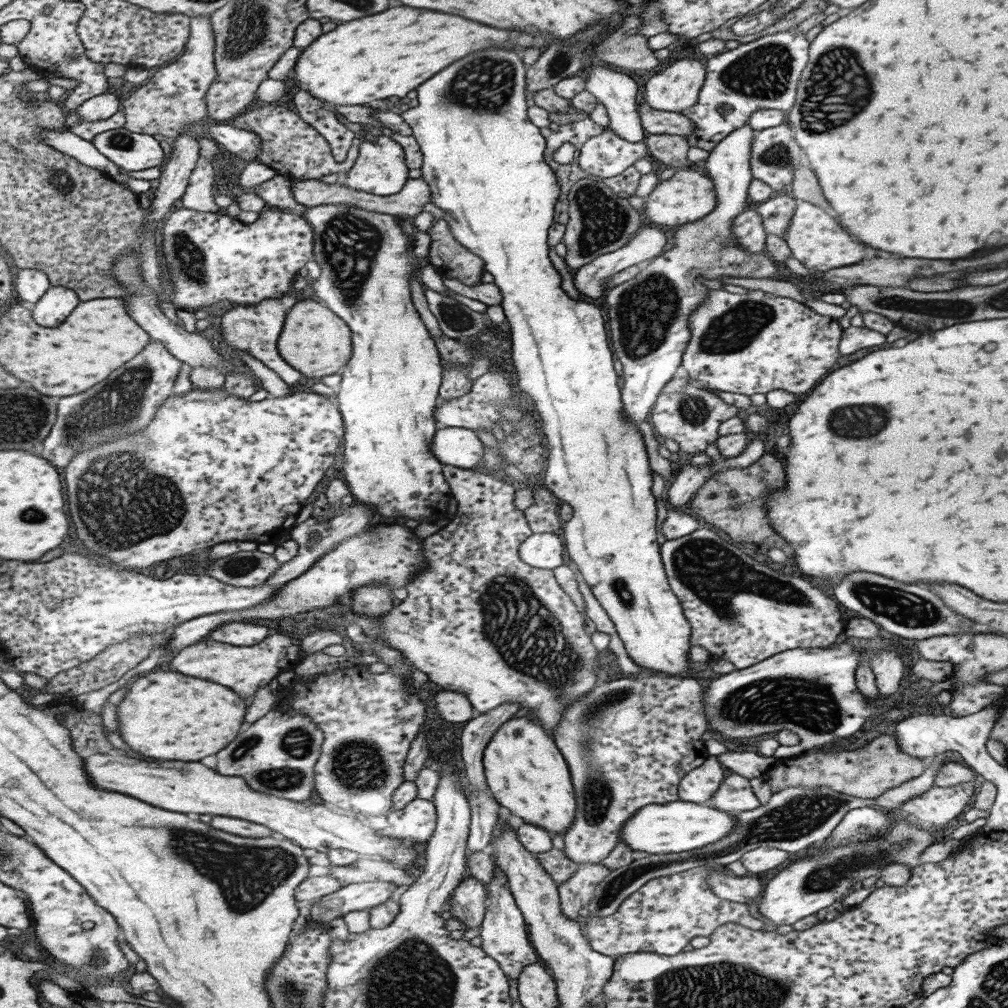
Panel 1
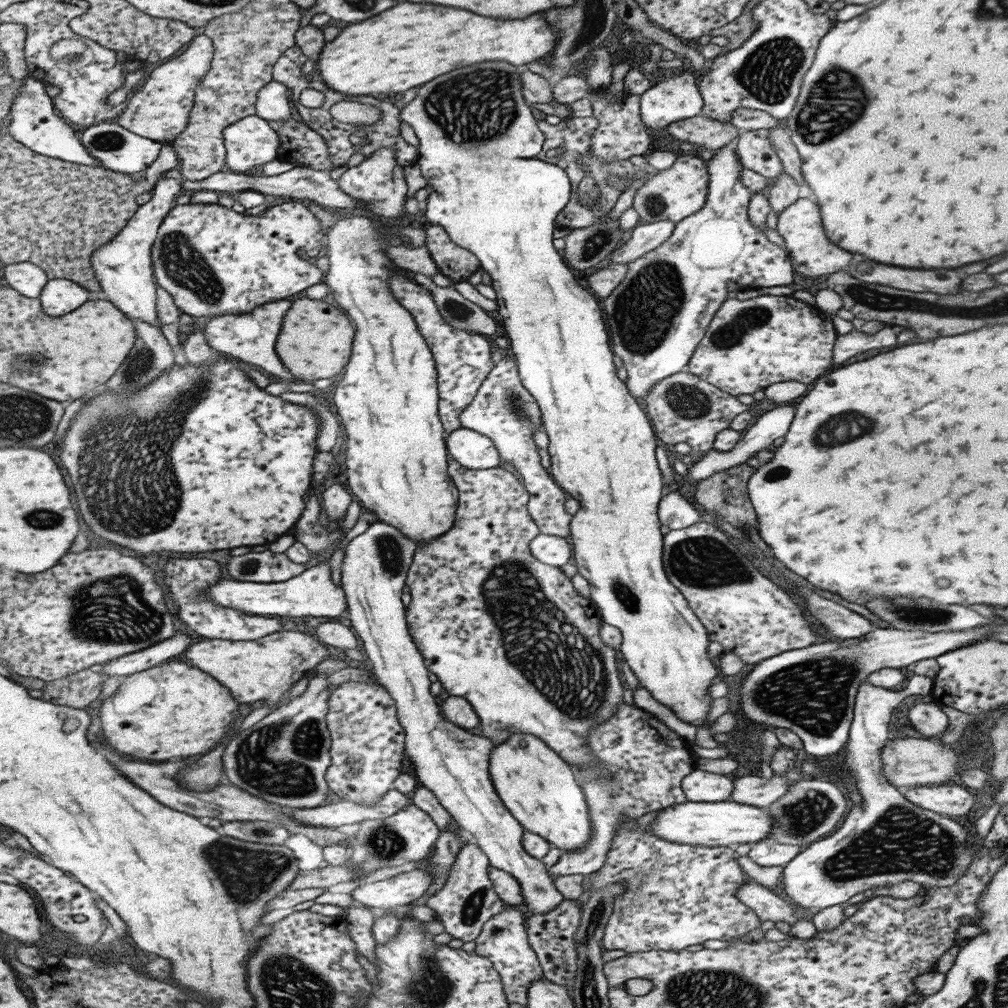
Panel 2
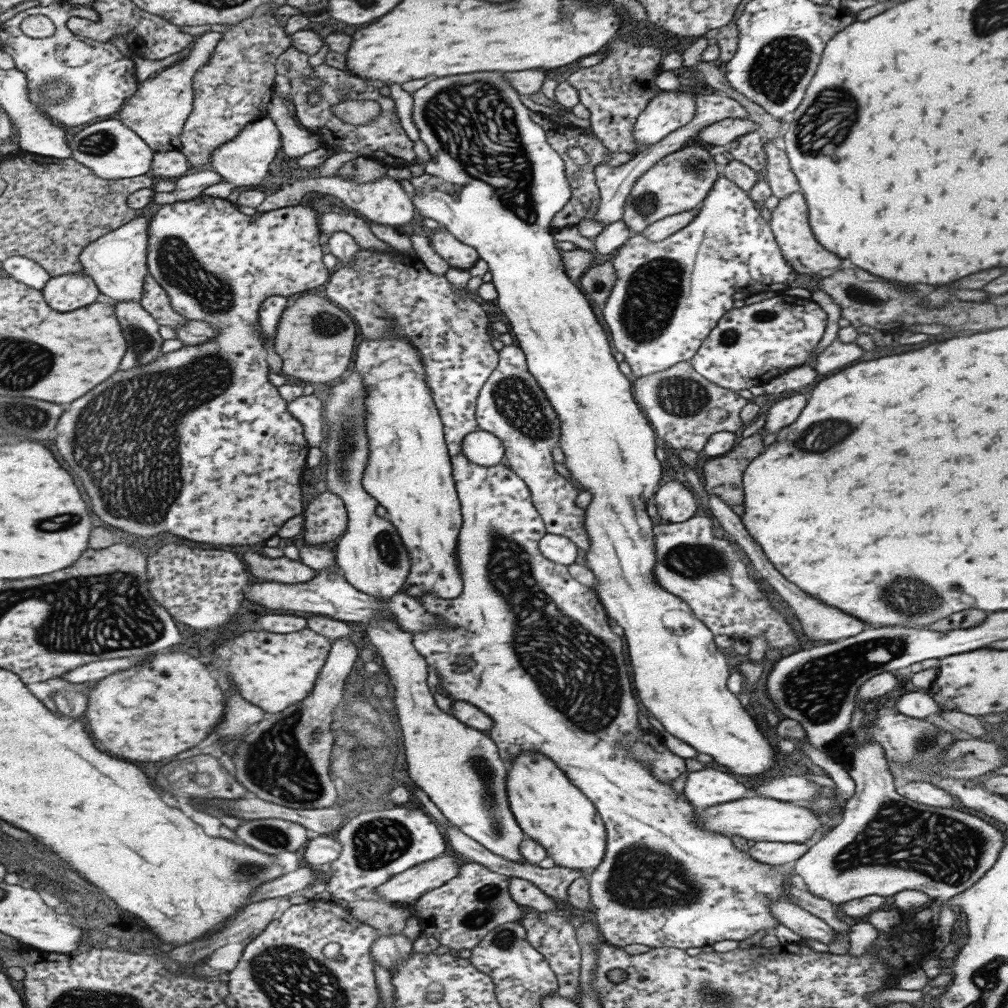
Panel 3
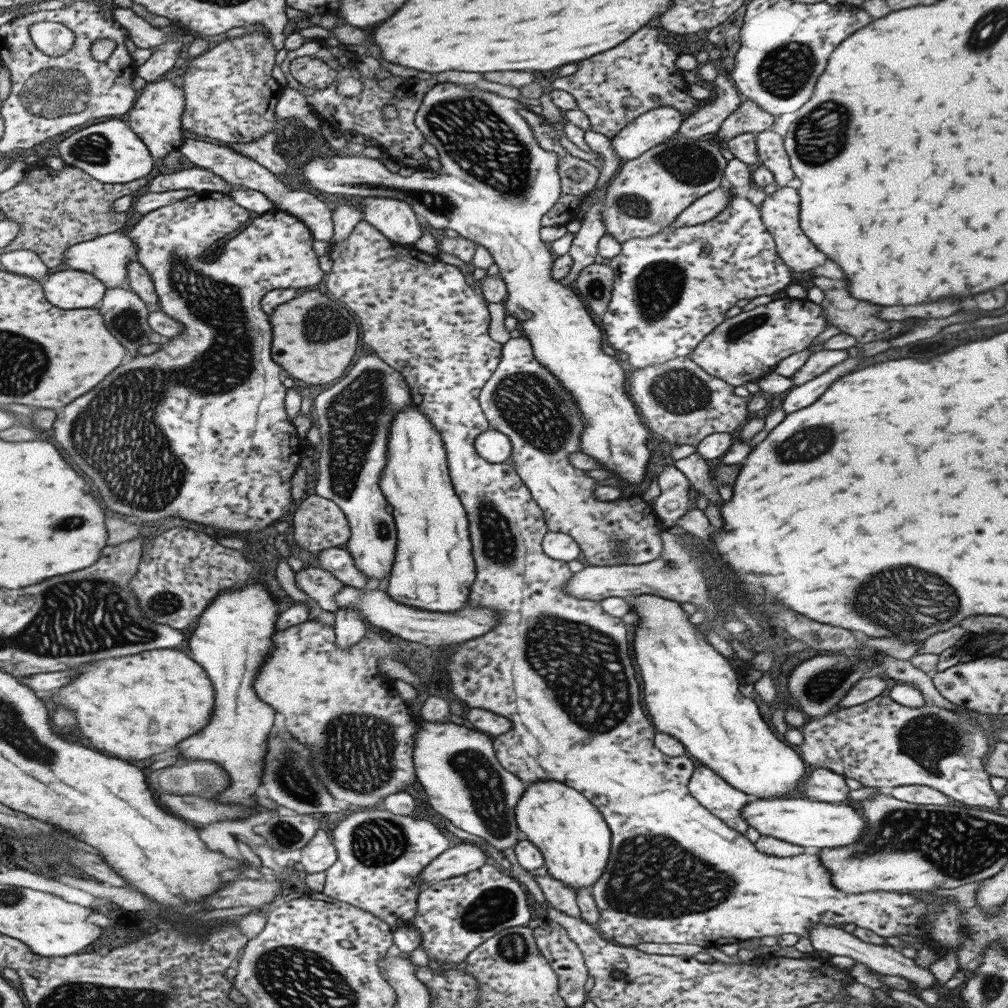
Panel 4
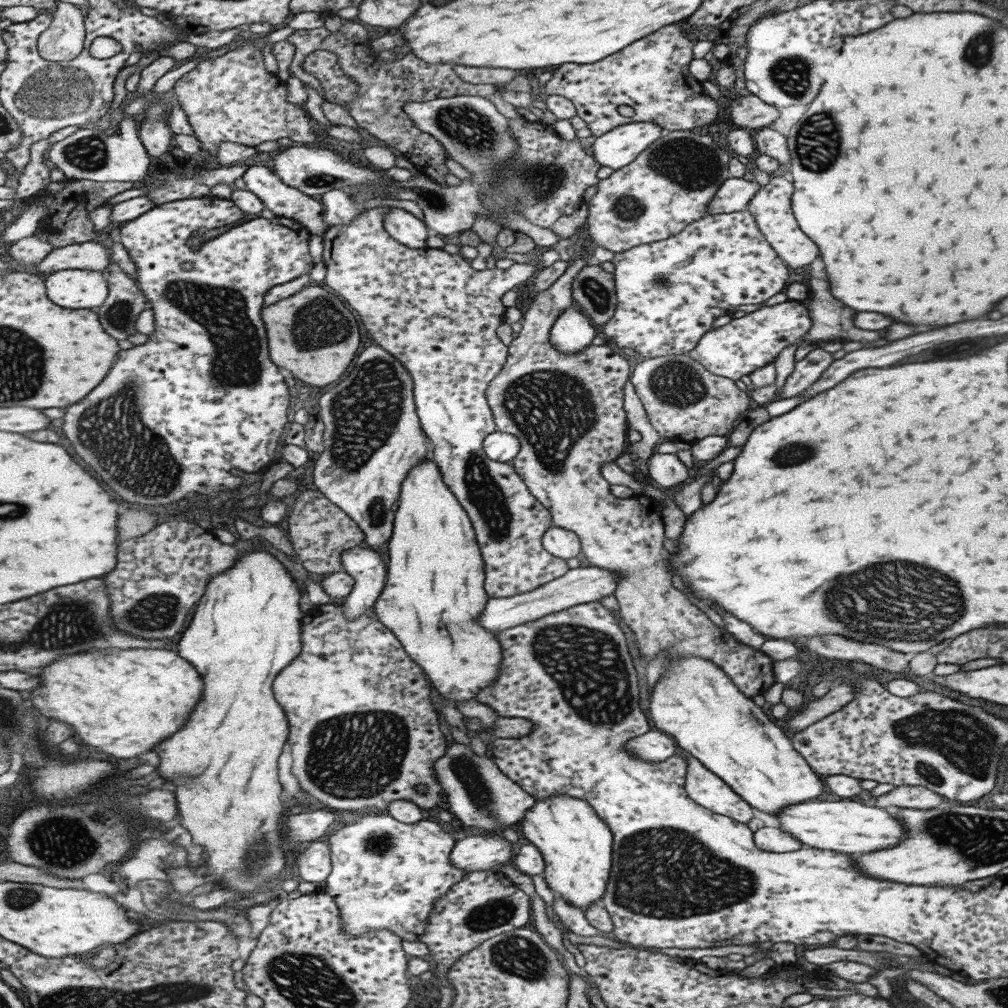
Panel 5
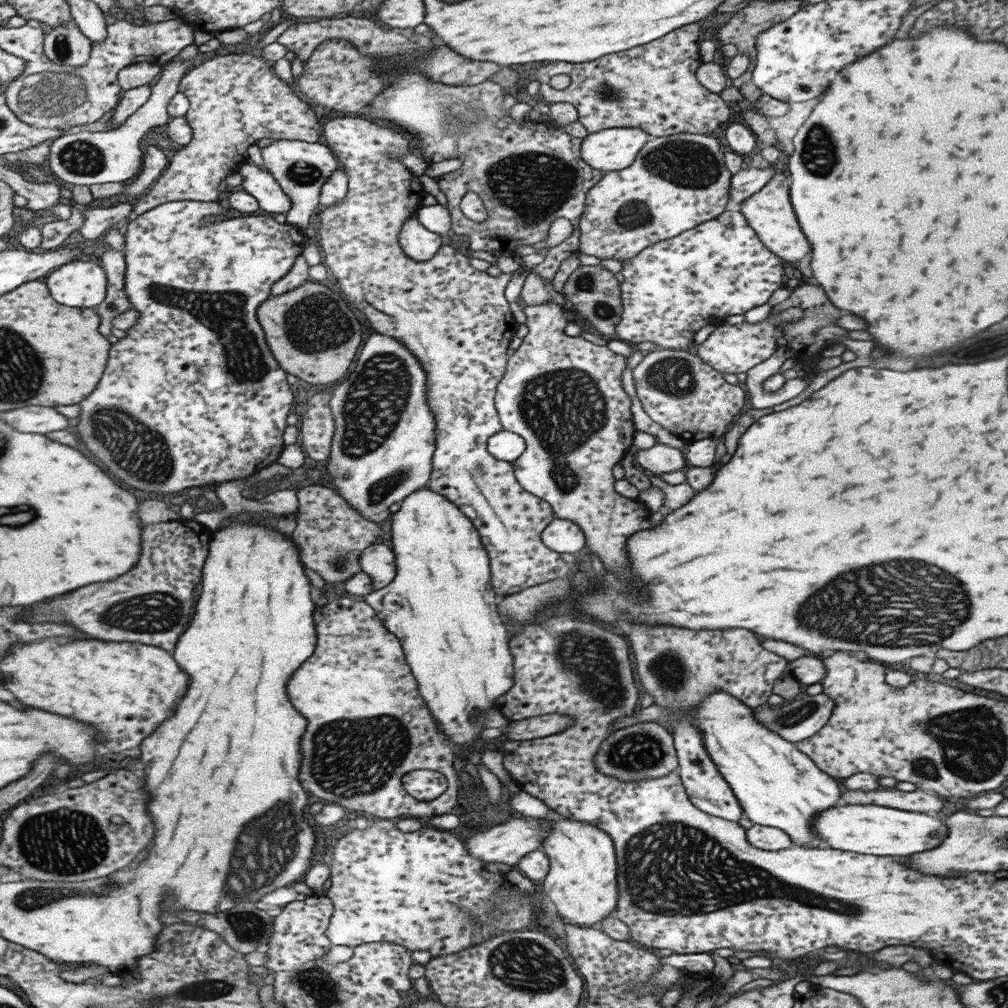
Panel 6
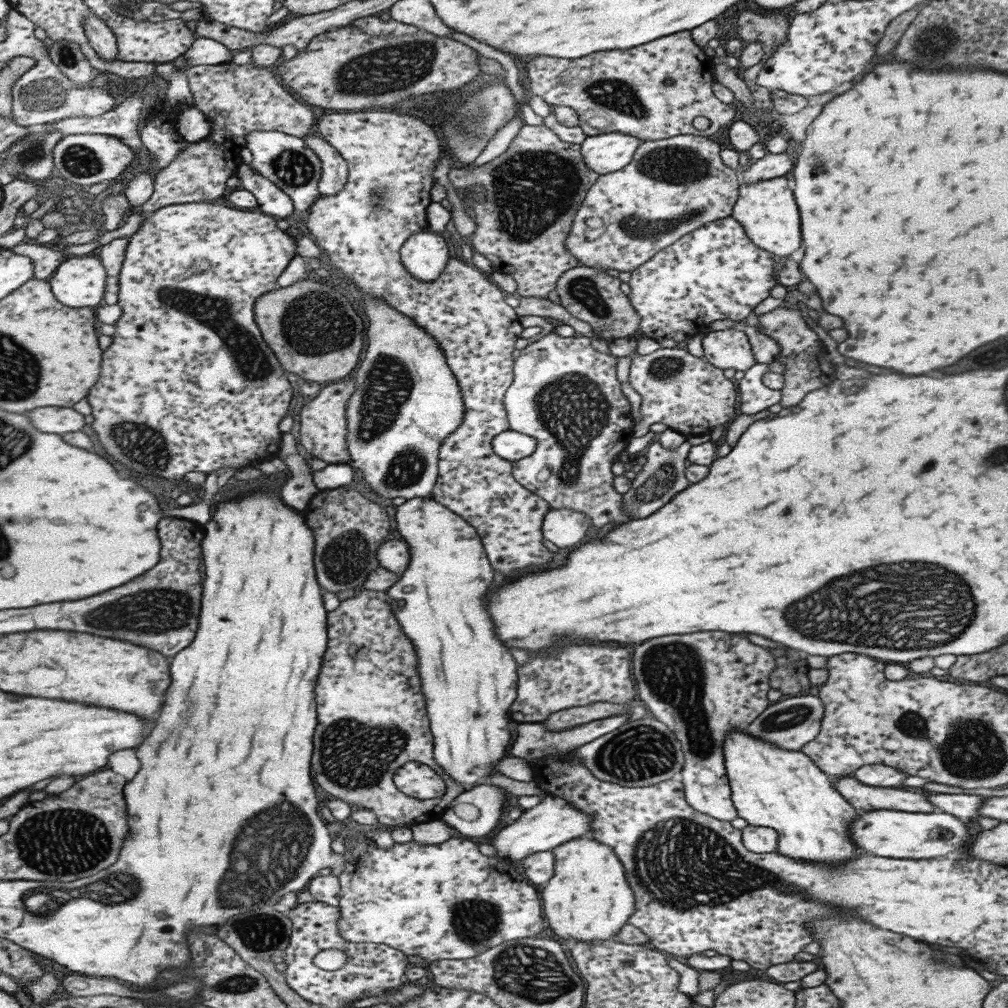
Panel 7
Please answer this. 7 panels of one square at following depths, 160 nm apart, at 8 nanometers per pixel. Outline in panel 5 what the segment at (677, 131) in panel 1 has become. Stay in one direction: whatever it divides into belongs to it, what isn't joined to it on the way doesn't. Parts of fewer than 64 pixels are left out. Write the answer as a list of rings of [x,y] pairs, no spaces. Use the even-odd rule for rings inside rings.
[[[749,94],[733,99],[730,104],[729,116],[734,128],[754,131],[768,127],[779,116],[775,107]]]

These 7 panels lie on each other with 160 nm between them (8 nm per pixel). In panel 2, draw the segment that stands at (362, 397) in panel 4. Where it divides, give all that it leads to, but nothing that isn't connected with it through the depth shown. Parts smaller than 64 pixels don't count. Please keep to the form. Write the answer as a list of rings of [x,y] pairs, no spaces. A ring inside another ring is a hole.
[[[377,523],[367,528],[364,533],[353,538],[345,548],[343,563],[341,564],[341,583],[347,592],[349,603],[348,623],[363,642],[365,653],[372,662],[373,673],[377,682],[381,683],[396,700],[399,710],[399,722],[406,730],[407,759],[418,777],[419,785],[425,785],[439,798],[441,804],[452,814],[453,818],[462,826],[465,833],[470,834],[477,846],[488,858],[490,866],[507,872],[518,883],[522,904],[525,904],[531,914],[548,913],[564,898],[553,886],[552,878],[547,868],[539,859],[533,858],[523,847],[524,828],[509,814],[503,806],[493,788],[489,773],[489,753],[494,747],[492,739],[486,736],[469,734],[468,730],[449,721],[445,716],[441,718],[442,708],[439,708],[435,696],[431,694],[431,680],[425,658],[421,655],[413,636],[409,634],[405,604],[401,602],[403,588],[407,584],[410,566],[414,561],[418,544],[406,537],[399,529],[388,523]]]

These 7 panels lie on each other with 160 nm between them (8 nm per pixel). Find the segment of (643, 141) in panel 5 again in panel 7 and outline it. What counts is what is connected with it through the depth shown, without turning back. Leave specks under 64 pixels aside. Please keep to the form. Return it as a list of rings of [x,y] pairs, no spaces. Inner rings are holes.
[[[597,134],[581,142],[580,153],[585,166],[599,176],[624,168],[639,144],[637,138],[627,134]]]

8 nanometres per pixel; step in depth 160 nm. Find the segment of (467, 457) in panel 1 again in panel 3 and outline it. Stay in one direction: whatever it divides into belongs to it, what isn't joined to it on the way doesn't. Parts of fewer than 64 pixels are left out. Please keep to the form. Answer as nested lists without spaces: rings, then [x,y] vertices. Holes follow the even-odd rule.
[[[477,430],[464,438],[464,453],[468,459],[481,467],[499,466],[504,456],[502,442],[489,432]]]

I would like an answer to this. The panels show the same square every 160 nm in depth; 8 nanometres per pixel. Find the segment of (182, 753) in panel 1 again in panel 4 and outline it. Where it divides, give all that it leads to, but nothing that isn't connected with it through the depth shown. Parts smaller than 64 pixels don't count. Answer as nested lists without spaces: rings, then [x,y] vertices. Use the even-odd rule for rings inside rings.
[[[151,650],[151,652],[143,652],[143,654],[137,654],[137,656],[129,656],[129,658],[109,658],[103,659],[101,662],[86,662],[79,666],[80,676],[76,678],[71,684],[61,687],[57,695],[52,695],[52,700],[57,706],[67,707],[74,710],[77,715],[77,722],[82,734],[90,740],[90,744],[99,751],[105,750],[105,754],[125,758],[125,760],[147,760],[151,756],[157,756],[157,754],[163,754],[163,752],[169,752],[169,750],[175,750],[179,742],[183,742],[183,738],[191,738],[193,734],[201,732],[211,716],[213,716],[213,710],[215,710],[215,688],[213,688],[213,682],[209,680],[207,671],[203,666],[199,666],[193,658],[189,658],[185,652],[179,652],[179,650]]]

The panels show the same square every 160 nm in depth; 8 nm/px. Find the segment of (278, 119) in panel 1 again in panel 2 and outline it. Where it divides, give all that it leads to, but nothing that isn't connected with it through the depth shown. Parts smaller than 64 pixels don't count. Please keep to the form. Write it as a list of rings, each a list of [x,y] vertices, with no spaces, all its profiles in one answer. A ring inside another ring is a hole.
[[[303,121],[272,122],[277,134],[281,136],[281,149],[278,159],[283,162],[296,162],[300,167],[317,171],[327,171],[335,168],[331,160],[328,142],[325,138],[309,128]]]

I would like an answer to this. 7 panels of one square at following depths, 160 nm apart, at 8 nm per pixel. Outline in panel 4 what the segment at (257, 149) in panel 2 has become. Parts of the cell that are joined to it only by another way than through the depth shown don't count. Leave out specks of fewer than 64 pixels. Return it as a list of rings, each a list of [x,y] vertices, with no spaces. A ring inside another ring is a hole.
[[[185,140],[183,147],[179,149],[186,158],[194,163],[196,167],[200,167],[219,175],[223,181],[227,181],[230,186],[244,186],[247,189],[258,190],[266,194],[281,210],[289,211],[289,214],[295,215],[303,222],[309,225],[316,241],[329,243],[333,238],[333,209],[323,200],[319,200],[317,194],[311,194],[303,190],[293,190],[283,180],[279,180],[279,176],[269,170],[268,167],[262,166],[257,159],[237,152],[229,146],[219,146],[211,142],[203,142],[202,140]]]

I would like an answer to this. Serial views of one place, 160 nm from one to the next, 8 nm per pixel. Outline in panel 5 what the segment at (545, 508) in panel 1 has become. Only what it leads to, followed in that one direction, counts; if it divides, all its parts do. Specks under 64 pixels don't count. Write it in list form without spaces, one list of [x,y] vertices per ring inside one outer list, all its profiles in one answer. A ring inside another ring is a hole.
[[[584,237],[581,242],[576,246],[576,251],[580,251],[577,258],[571,258],[569,260],[566,269],[563,274],[549,288],[542,290],[532,299],[528,309],[522,315],[519,320],[521,324],[521,330],[517,332],[517,337],[514,338],[509,345],[507,345],[507,362],[503,364],[501,370],[493,377],[493,380],[487,384],[486,392],[484,394],[487,406],[489,406],[492,419],[494,422],[494,430],[497,432],[507,433],[518,438],[519,450],[515,457],[512,458],[512,467],[514,470],[521,470],[521,478],[525,478],[525,482],[529,482],[529,490],[533,490],[533,494],[537,494],[537,498],[541,498],[541,504],[549,511],[551,517],[552,526],[562,528],[563,530],[570,530],[578,538],[580,548],[585,556],[585,560],[589,562],[591,566],[598,566],[599,568],[609,569],[618,576],[617,585],[615,586],[615,592],[613,596],[617,600],[619,606],[619,616],[627,628],[631,632],[635,632],[633,636],[637,638],[637,650],[641,654],[643,660],[651,660],[653,656],[656,656],[659,652],[665,651],[666,658],[663,663],[663,668],[667,664],[671,664],[673,660],[679,660],[679,658],[703,658],[703,660],[709,660],[711,664],[715,664],[721,667],[721,670],[733,681],[733,684],[747,697],[752,698],[757,694],[762,694],[769,686],[774,683],[772,665],[773,660],[762,654],[757,649],[751,649],[749,646],[745,646],[740,642],[737,642],[730,634],[727,634],[724,630],[713,626],[705,614],[701,610],[697,610],[687,596],[683,596],[679,590],[675,590],[671,586],[671,576],[667,572],[667,551],[663,547],[663,525],[661,524],[660,512],[662,510],[660,503],[651,497],[645,495],[631,496],[627,498],[617,498],[615,495],[610,493],[610,485],[601,477],[599,473],[599,466],[605,462],[615,462],[615,458],[621,455],[624,448],[624,442],[627,440],[627,425],[625,422],[625,411],[623,411],[623,385],[627,382],[630,376],[631,364],[629,361],[623,358],[623,356],[617,356],[613,354],[607,346],[593,346],[587,345],[581,352],[572,352],[567,354],[566,352],[557,352],[548,341],[548,330],[553,324],[553,319],[563,310],[565,307],[571,306],[571,285],[573,278],[585,265],[592,262],[591,247],[588,241]]]

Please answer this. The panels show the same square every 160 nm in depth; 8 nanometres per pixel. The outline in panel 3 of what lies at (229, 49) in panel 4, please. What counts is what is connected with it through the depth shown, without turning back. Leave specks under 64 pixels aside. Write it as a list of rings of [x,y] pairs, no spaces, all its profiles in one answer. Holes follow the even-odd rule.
[[[271,1],[244,21],[228,25],[230,30],[222,33],[223,38],[211,55],[211,60],[196,72],[193,83],[195,107],[181,134],[183,146],[180,150],[189,159],[191,171],[195,171],[203,163],[211,165],[211,158],[219,147],[235,140],[253,122],[269,116],[269,103],[275,92],[275,76],[278,74],[276,62],[287,49],[293,47],[292,36],[285,32],[285,25],[283,26],[279,15],[275,14],[275,9],[279,6]]]

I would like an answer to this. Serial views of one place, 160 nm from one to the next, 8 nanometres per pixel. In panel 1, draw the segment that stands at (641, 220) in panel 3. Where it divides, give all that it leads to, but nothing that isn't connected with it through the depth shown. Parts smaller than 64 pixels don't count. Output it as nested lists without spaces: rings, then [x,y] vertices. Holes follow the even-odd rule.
[[[689,168],[675,171],[668,180],[657,182],[653,190],[643,198],[640,212],[646,224],[667,229],[700,220],[713,210],[715,203],[716,196],[711,180],[702,170]]]

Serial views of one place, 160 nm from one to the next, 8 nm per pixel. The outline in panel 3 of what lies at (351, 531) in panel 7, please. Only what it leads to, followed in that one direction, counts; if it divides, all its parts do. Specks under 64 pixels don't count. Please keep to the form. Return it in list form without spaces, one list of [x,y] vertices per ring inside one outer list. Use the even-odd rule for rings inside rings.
[[[329,490],[315,494],[304,511],[304,536],[309,545],[339,540],[348,529],[349,511],[341,495]]]

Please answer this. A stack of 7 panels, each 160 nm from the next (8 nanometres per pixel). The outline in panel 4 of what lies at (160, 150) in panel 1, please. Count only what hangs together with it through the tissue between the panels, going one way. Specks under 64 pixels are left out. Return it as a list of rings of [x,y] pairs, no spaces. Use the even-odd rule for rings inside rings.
[[[110,119],[109,122],[101,122],[80,130],[61,141],[58,149],[60,157],[67,165],[83,170],[105,184],[140,181],[151,174],[153,166],[158,162],[144,140],[128,126],[128,122],[121,119]]]

